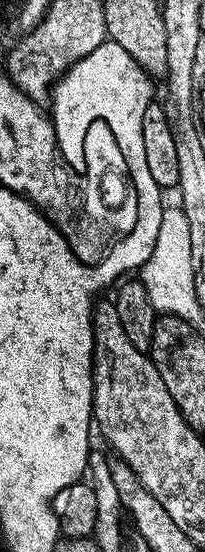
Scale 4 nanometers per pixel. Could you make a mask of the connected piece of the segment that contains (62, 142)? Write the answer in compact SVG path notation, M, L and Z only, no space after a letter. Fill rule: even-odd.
M106 40L94 52L74 63L51 89L50 117L56 133L60 155L67 162L76 158L76 150L84 143L84 118L108 118L108 126L116 126L116 139L130 164L140 163L142 149L142 116L154 101L153 79L146 71L131 68L130 59L117 42Z

